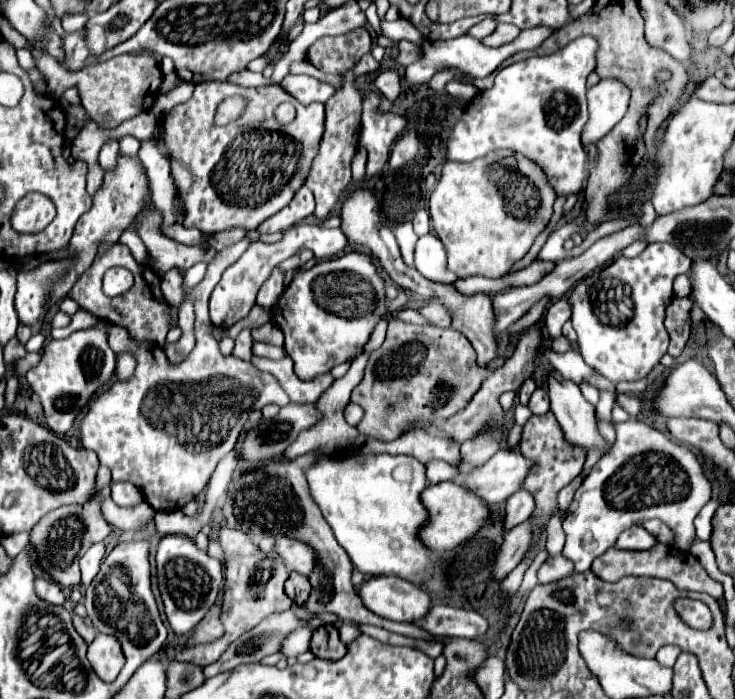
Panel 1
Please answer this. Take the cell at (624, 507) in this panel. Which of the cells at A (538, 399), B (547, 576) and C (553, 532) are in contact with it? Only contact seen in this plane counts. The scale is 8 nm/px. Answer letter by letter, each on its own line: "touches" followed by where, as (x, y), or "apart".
A: apart
B: touches (568, 560)
C: touches (564, 533)

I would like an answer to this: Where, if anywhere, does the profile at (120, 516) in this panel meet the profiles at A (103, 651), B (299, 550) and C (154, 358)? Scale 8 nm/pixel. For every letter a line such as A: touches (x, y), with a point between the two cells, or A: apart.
A: apart
B: apart
C: touches (149, 504)

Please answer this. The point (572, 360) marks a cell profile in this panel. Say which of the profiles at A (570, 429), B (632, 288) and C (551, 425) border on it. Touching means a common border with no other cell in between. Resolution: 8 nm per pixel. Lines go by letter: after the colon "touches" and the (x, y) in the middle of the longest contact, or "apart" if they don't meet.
A: touches (565, 376)
B: touches (595, 371)
C: apart

